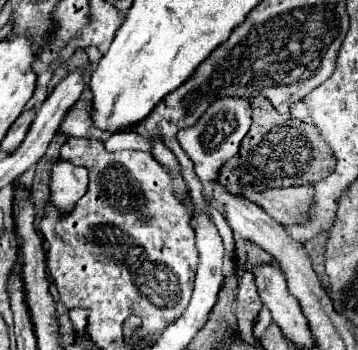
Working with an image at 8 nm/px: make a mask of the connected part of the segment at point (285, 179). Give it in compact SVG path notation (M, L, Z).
M263 97L251 99L251 111L253 125L249 133L243 137L239 153L225 161L225 165L219 171L219 181L233 195L241 195L241 189L245 185L255 185L257 189L307 185L333 173L335 157L313 125L277 113L271 107L271 103Z

